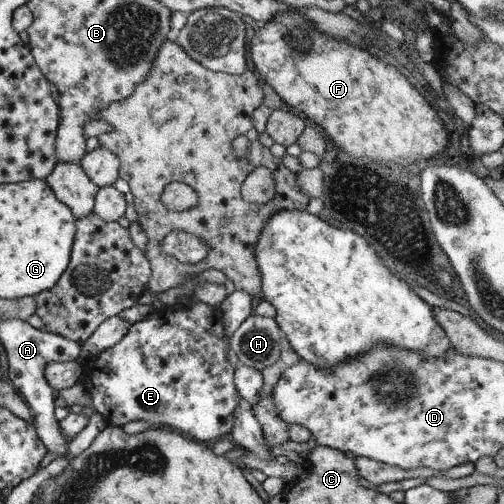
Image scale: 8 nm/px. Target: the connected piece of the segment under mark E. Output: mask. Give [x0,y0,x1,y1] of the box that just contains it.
[86,298,240,443]

